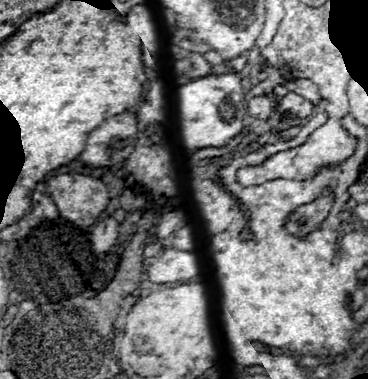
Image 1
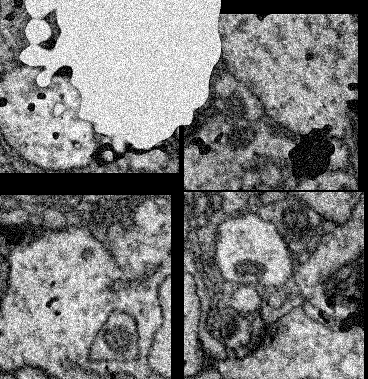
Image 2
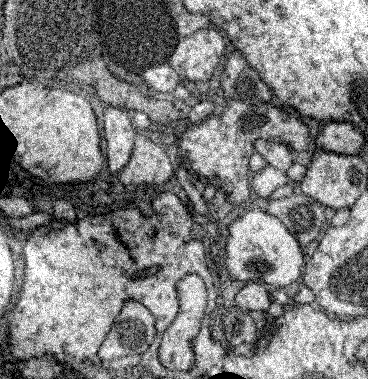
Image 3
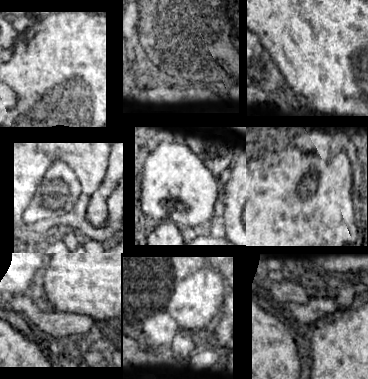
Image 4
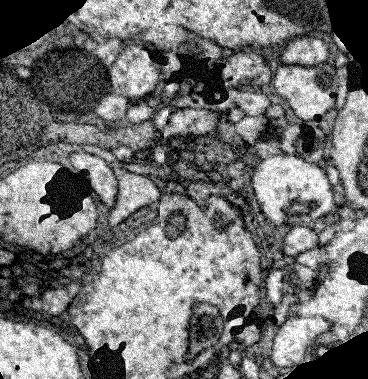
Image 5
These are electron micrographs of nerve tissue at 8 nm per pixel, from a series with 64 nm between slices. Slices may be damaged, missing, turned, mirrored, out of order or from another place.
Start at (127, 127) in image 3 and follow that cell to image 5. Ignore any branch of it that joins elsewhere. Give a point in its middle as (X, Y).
(99, 172)

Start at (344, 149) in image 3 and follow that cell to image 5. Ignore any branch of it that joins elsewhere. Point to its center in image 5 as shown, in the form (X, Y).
(303, 50)

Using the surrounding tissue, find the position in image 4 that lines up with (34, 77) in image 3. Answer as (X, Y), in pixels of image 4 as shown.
(172, 79)

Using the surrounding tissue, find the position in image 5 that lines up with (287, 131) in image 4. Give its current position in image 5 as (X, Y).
(138, 225)

